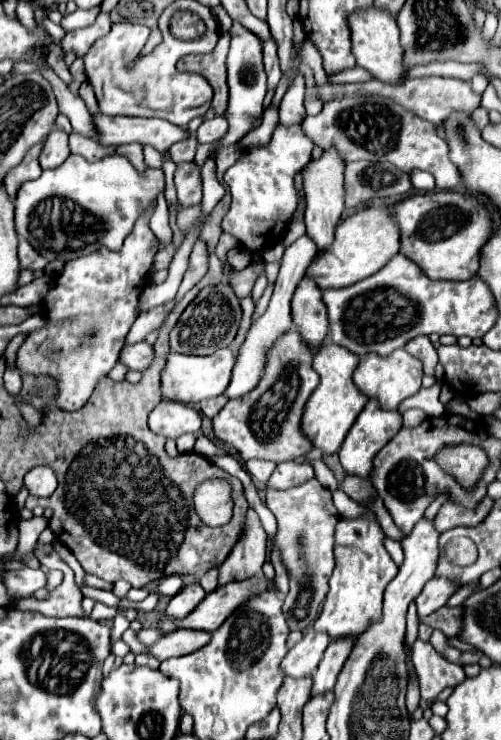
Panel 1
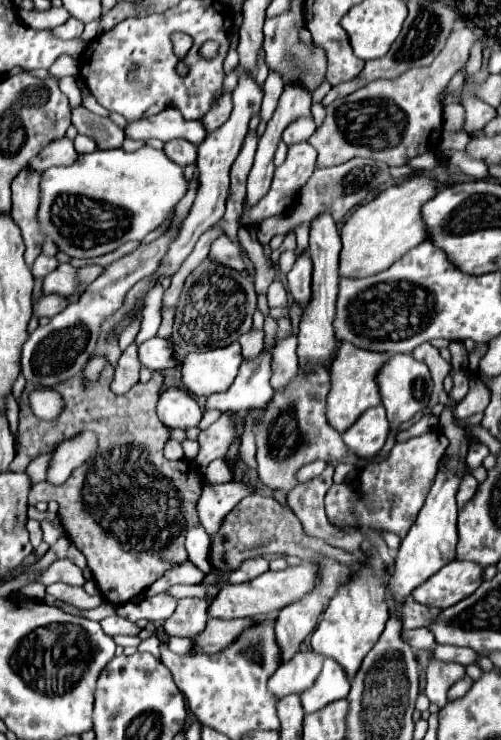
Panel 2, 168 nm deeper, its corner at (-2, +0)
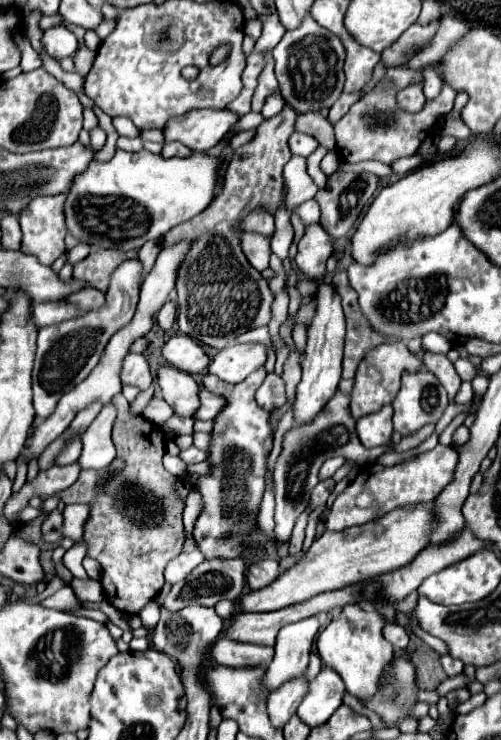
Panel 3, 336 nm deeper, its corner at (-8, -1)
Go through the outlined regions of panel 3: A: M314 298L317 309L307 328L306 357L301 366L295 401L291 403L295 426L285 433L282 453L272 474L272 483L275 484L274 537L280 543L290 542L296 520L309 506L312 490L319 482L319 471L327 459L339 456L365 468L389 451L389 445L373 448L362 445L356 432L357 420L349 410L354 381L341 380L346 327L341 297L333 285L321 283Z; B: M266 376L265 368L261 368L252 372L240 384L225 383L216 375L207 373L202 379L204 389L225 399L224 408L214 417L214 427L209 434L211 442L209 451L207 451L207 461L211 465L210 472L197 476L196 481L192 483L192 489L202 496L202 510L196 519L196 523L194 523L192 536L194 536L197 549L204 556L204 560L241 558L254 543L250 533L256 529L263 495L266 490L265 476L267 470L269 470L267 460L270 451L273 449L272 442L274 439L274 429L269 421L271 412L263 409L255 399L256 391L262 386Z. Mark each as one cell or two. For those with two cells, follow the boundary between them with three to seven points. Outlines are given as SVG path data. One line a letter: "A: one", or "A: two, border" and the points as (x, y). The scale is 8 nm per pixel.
A: two, border (341, 380), (335, 392), (313, 419), (295, 426)
B: one

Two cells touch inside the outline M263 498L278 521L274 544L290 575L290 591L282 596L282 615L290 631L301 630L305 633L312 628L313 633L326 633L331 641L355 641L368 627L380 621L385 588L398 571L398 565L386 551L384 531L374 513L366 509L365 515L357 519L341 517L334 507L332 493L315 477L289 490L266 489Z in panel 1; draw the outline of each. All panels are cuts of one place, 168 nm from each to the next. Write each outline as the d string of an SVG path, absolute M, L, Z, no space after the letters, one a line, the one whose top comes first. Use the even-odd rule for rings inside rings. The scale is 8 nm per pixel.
M315 477L289 490L266 489L263 498L278 521L274 544L290 575L290 591L282 596L282 615L290 631L301 630L305 633L317 620L328 594L329 581L335 568L335 529L341 514L334 507L330 490Z
M366 509L365 515L357 519L340 517L335 529L335 568L329 581L325 602L321 605L319 616L312 625L313 633L326 633L331 641L355 641L366 632L368 627L380 621L383 614L385 588L398 571L398 565L386 551L384 539L384 531L370 509Z

